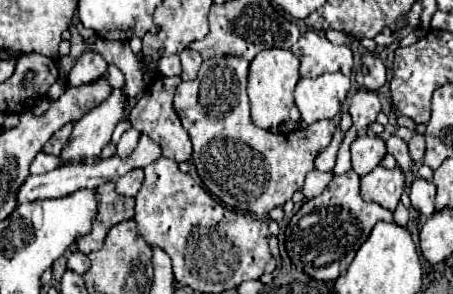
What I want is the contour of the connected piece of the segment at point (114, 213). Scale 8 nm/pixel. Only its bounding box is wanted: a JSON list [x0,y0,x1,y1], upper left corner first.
[78,183,134,255]

